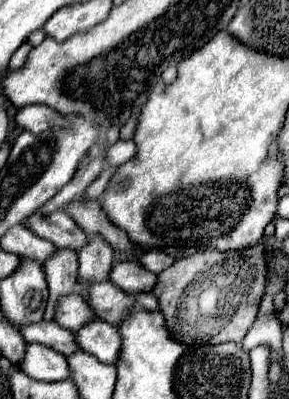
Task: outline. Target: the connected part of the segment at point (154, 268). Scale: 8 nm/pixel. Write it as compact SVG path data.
M150 249L150 251L146 251L146 253L140 257L140 263L142 263L148 271L152 271L152 273L162 273L164 269L168 269L168 267L174 263L174 259L172 259L170 255L166 255L164 251Z

